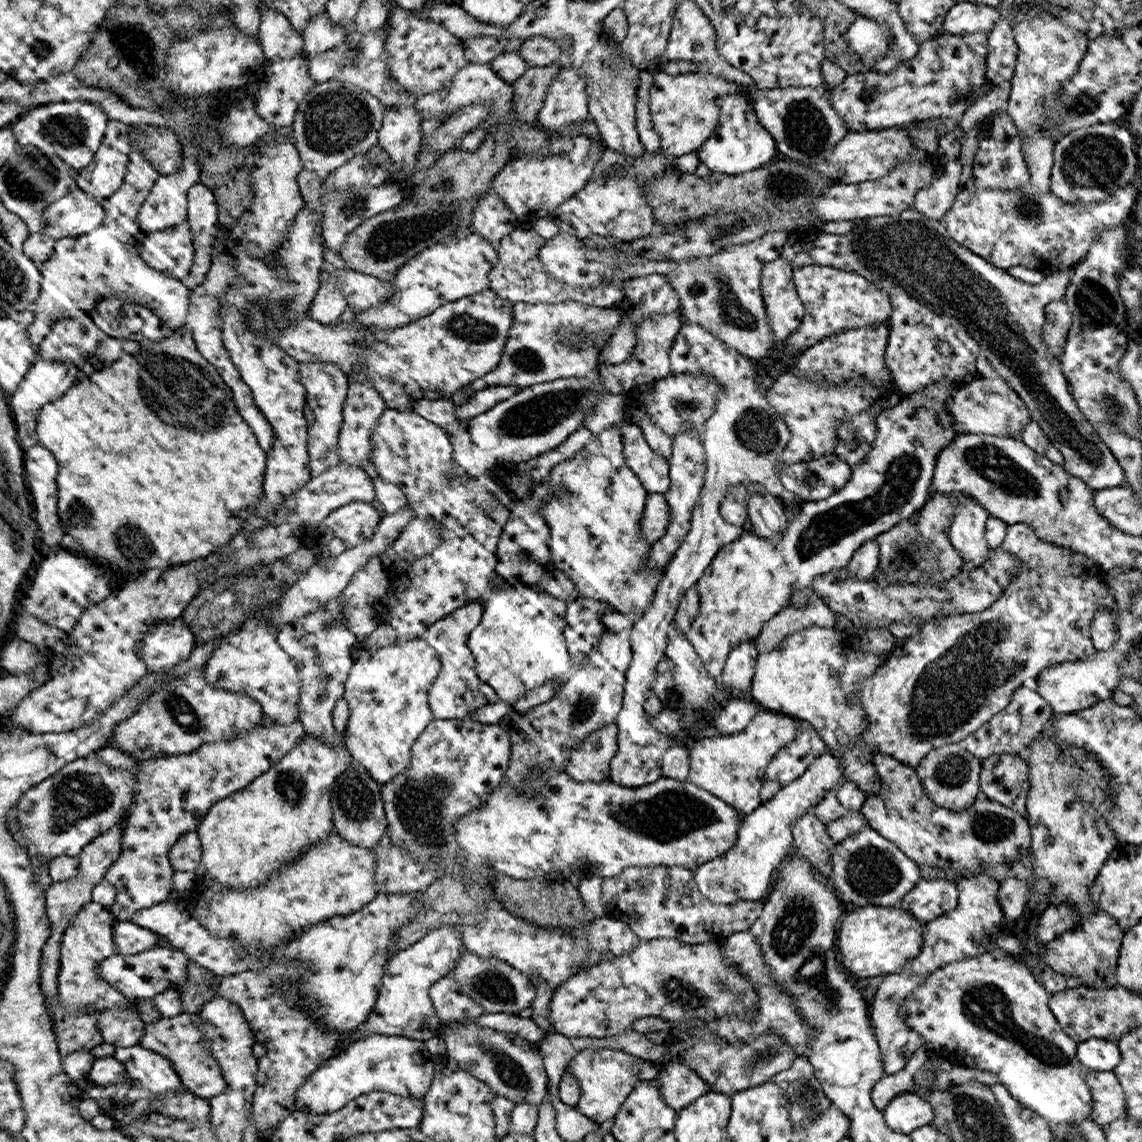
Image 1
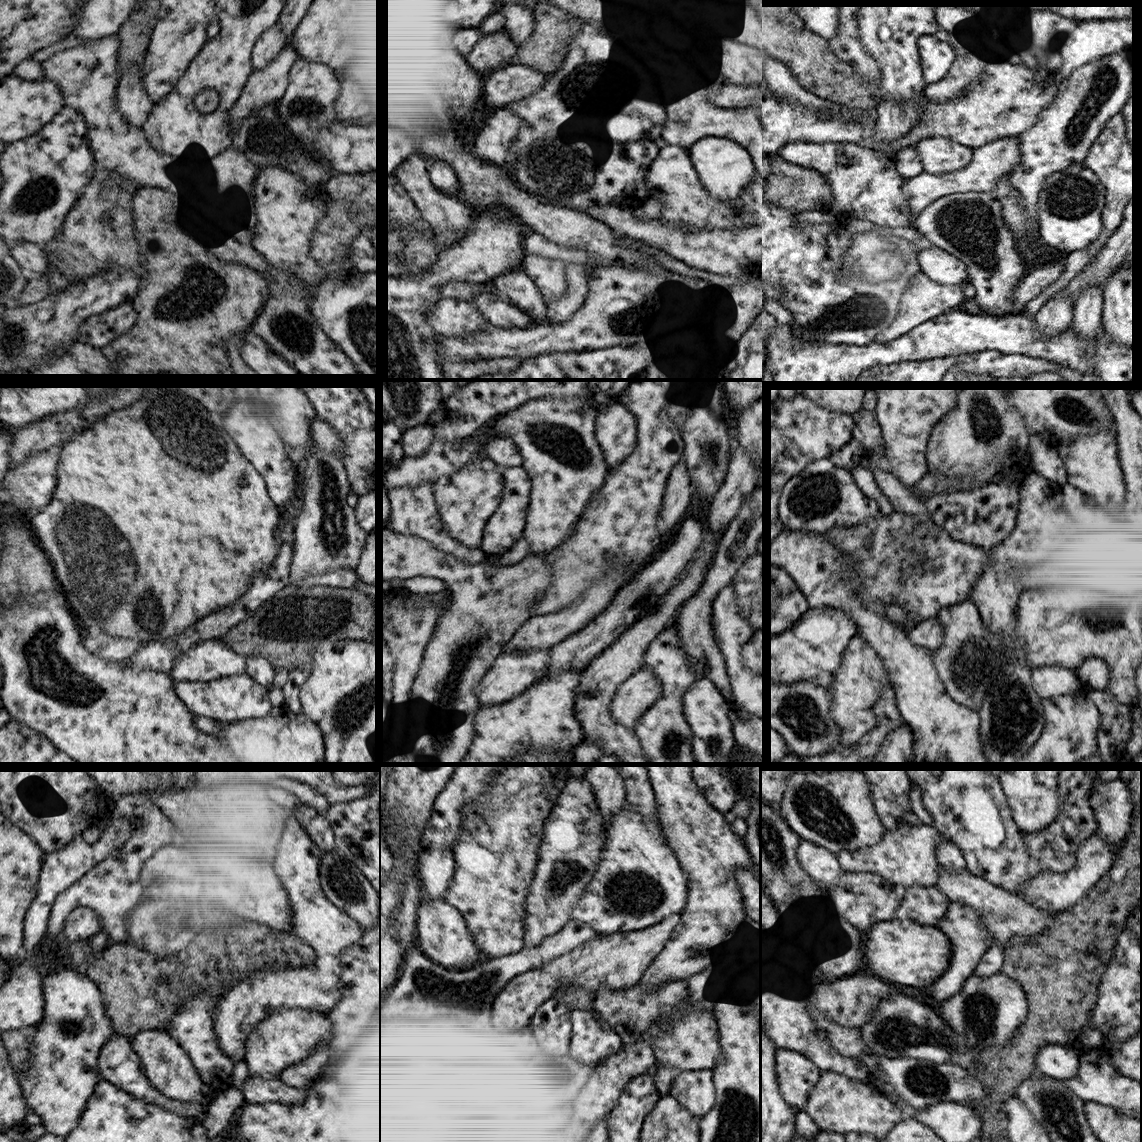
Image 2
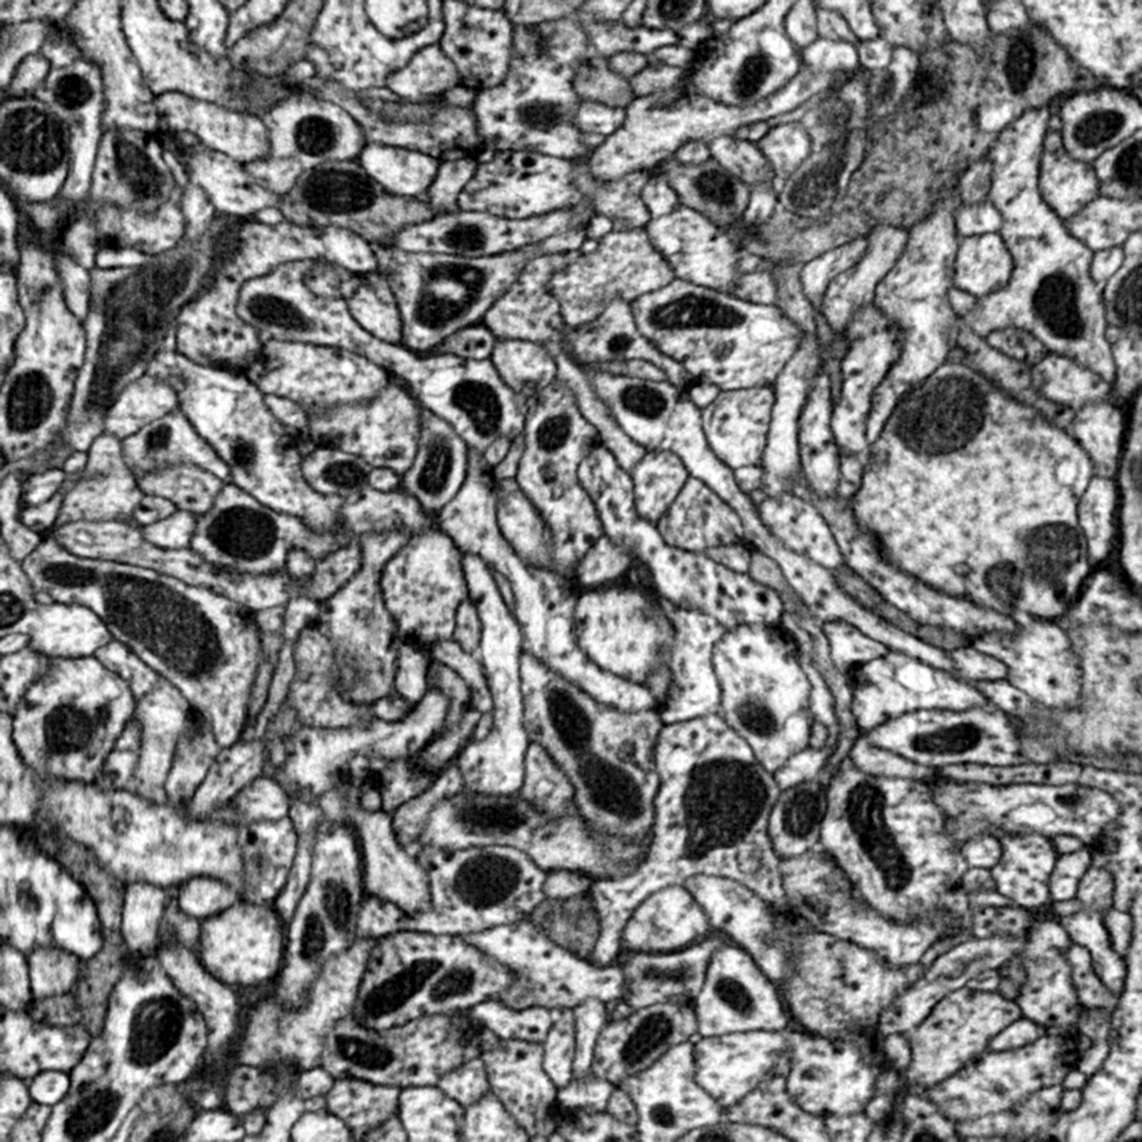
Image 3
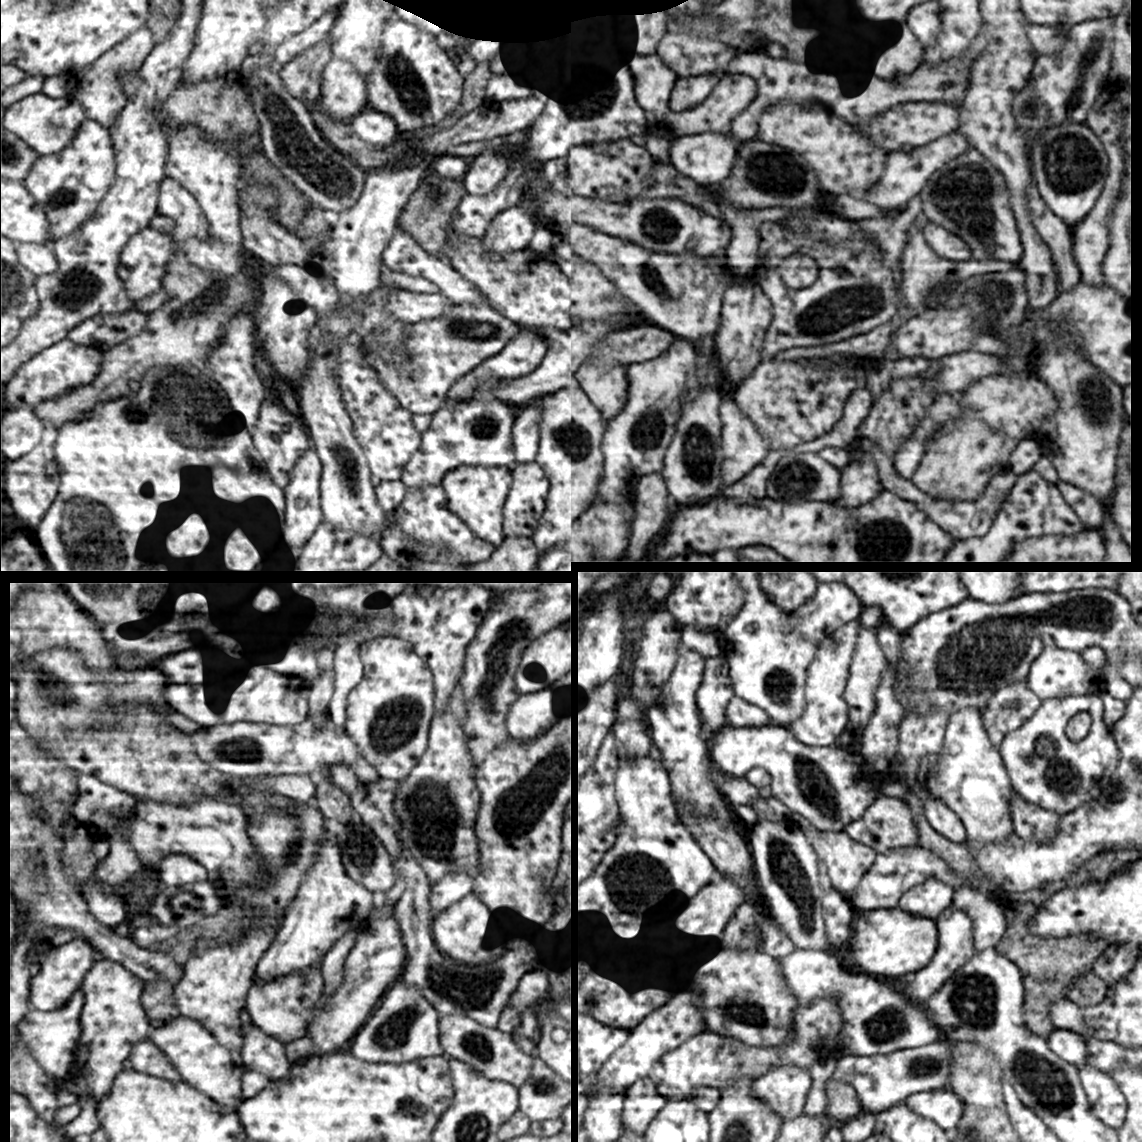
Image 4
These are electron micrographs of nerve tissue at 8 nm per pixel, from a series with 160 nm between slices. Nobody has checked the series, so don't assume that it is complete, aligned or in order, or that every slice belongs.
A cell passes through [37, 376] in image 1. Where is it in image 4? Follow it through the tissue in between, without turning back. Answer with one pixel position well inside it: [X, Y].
[22, 429]

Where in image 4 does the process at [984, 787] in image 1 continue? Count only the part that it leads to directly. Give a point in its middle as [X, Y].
[1032, 824]

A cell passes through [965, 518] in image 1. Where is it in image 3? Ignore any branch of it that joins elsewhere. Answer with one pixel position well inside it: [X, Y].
[171, 533]

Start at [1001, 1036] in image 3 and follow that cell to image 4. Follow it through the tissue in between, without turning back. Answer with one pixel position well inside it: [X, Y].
[146, 1058]

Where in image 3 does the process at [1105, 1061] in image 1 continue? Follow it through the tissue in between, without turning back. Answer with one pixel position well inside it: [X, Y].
[50, 1087]

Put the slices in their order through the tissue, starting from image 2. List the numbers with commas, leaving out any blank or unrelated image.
2, 4, 3, 1

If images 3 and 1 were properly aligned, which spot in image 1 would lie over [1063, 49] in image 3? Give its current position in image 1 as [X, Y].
[95, 53]

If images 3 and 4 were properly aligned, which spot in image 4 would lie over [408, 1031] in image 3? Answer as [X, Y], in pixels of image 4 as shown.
[719, 1041]

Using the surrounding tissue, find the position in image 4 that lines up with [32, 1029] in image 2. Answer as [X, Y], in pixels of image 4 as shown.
[58, 1015]

